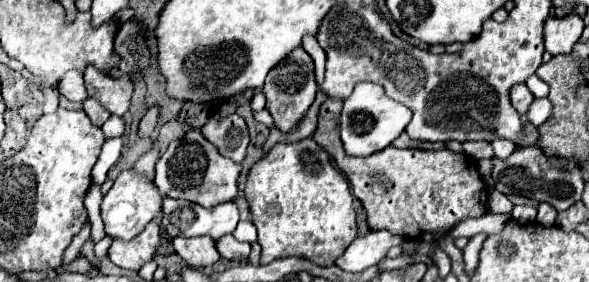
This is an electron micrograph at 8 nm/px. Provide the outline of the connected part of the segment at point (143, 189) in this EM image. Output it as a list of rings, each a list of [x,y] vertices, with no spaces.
[[[135,169],[121,171],[101,203],[101,217],[105,223],[105,233],[115,239],[133,239],[161,211],[163,199],[165,197],[157,191],[153,181],[145,173],[137,173]]]

